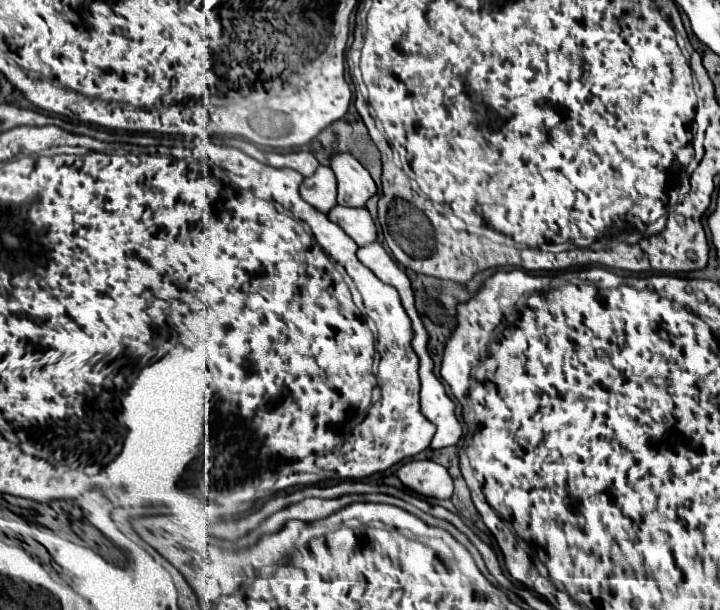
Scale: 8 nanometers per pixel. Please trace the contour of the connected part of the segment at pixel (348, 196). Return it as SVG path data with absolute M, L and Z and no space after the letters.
M350 153L334 155L330 169L338 179L338 203L346 207L366 207L368 199L378 193L378 187L364 165Z

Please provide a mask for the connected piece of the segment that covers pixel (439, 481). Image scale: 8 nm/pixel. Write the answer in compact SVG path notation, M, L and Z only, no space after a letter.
M408 461L398 469L398 477L404 487L436 499L448 499L454 491L454 481L446 467L434 461Z

